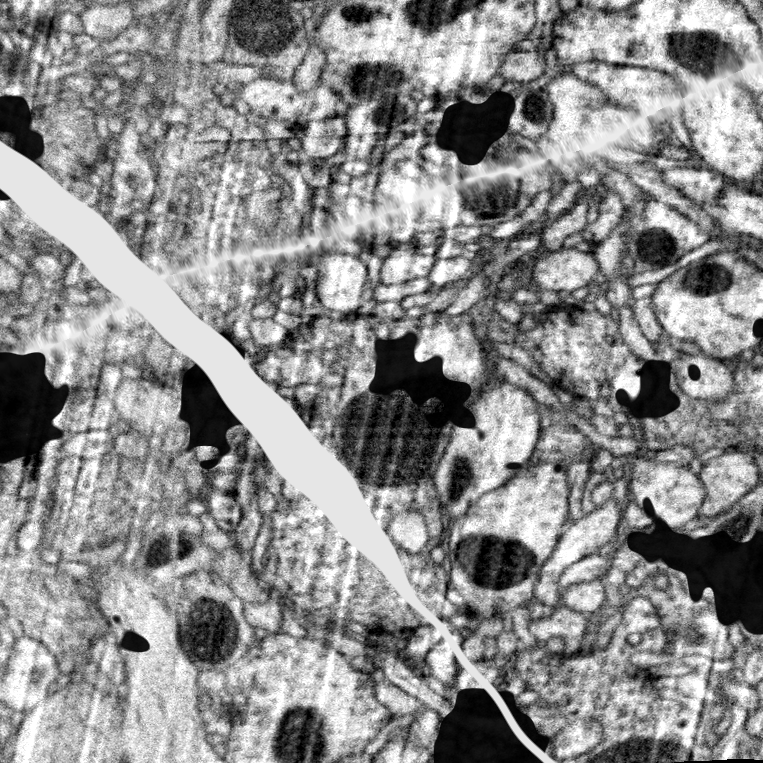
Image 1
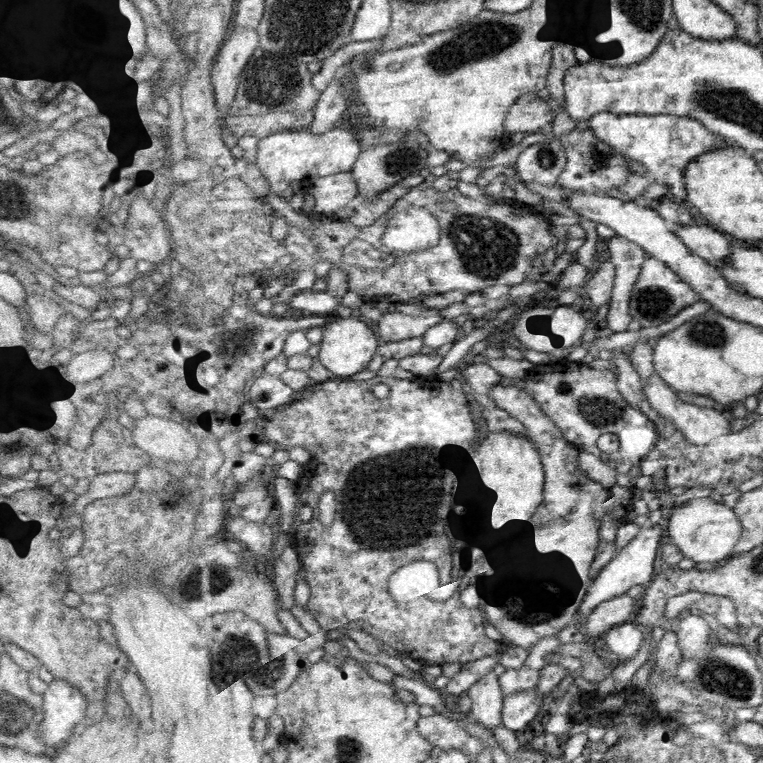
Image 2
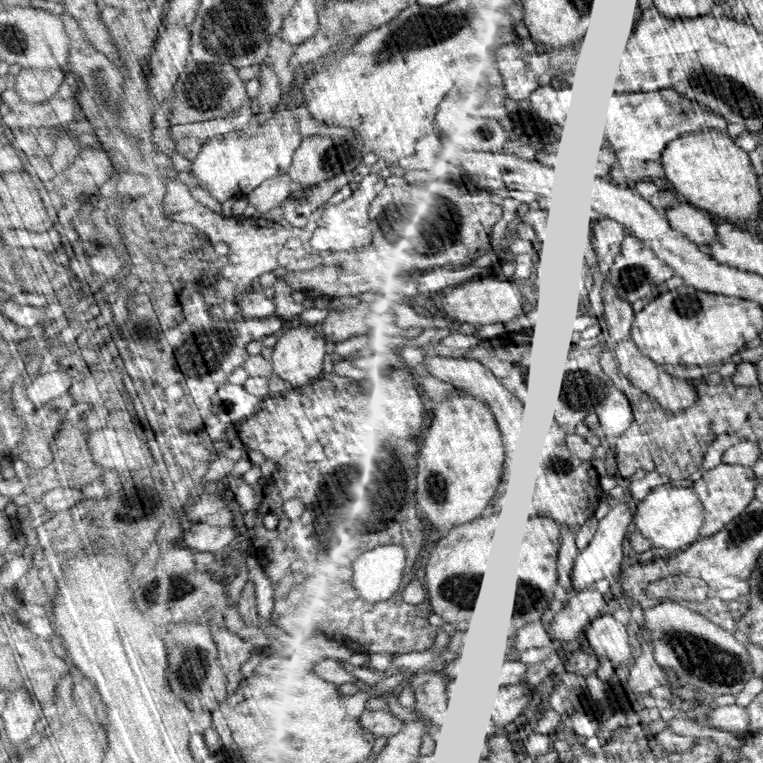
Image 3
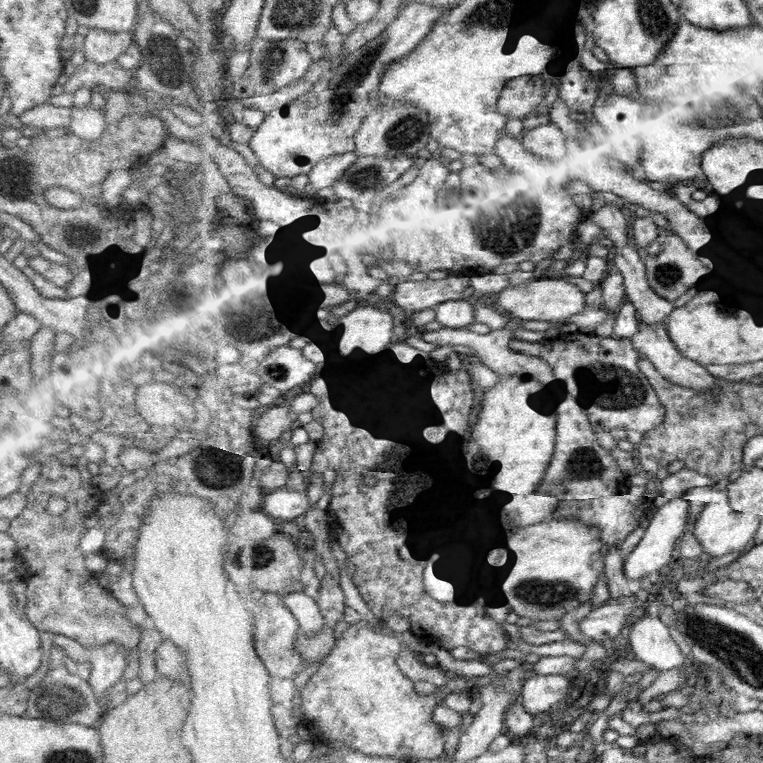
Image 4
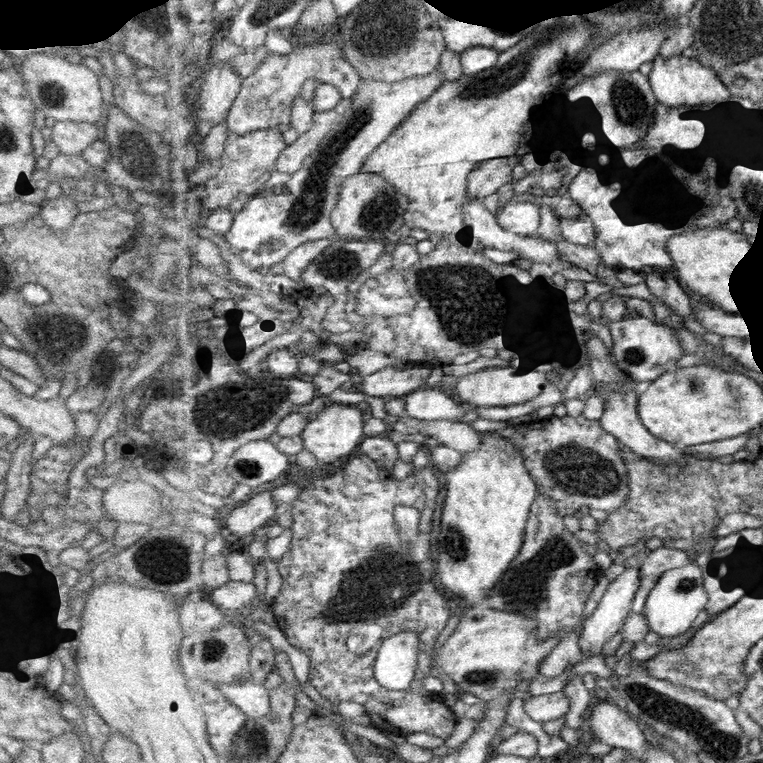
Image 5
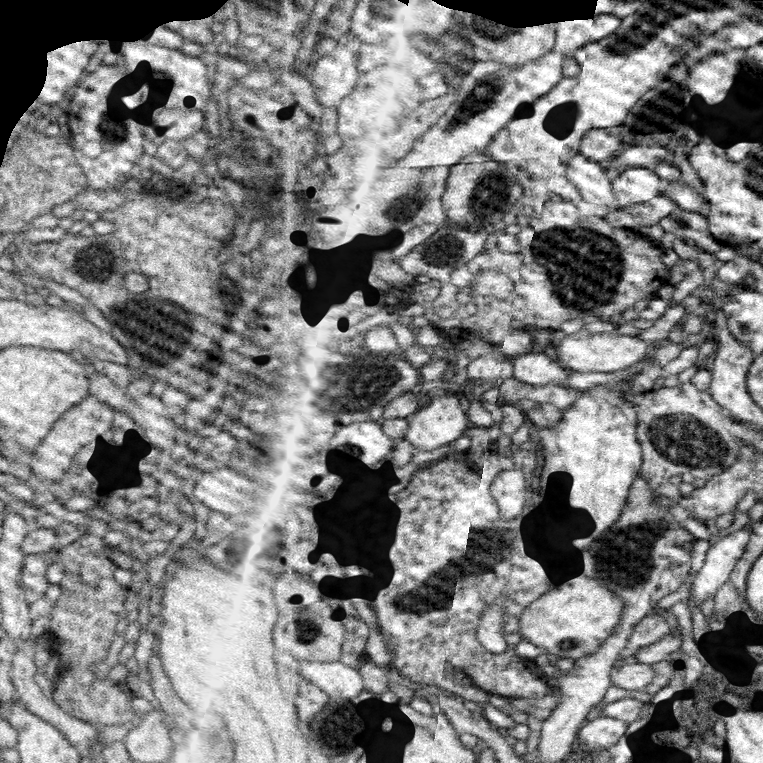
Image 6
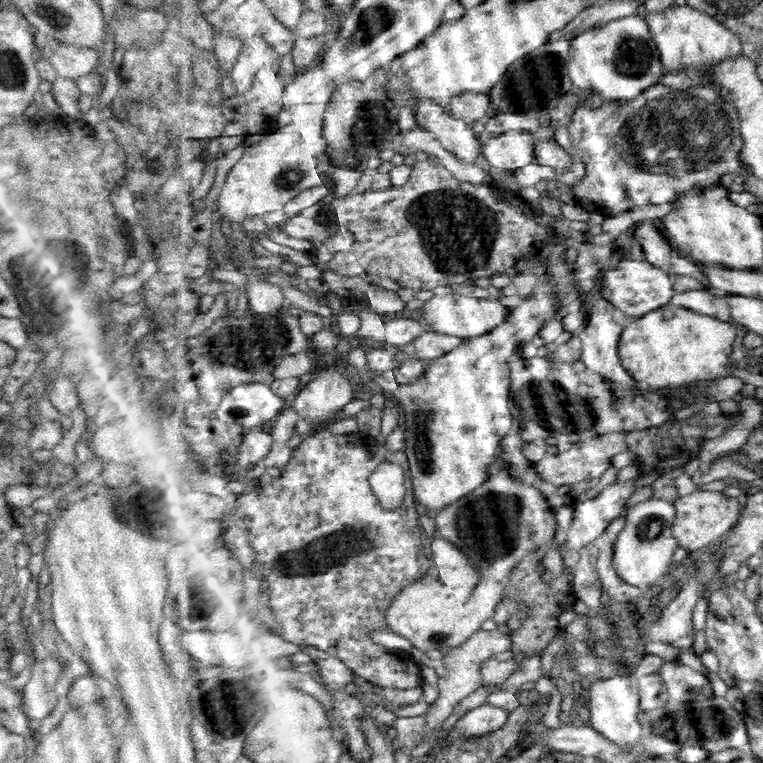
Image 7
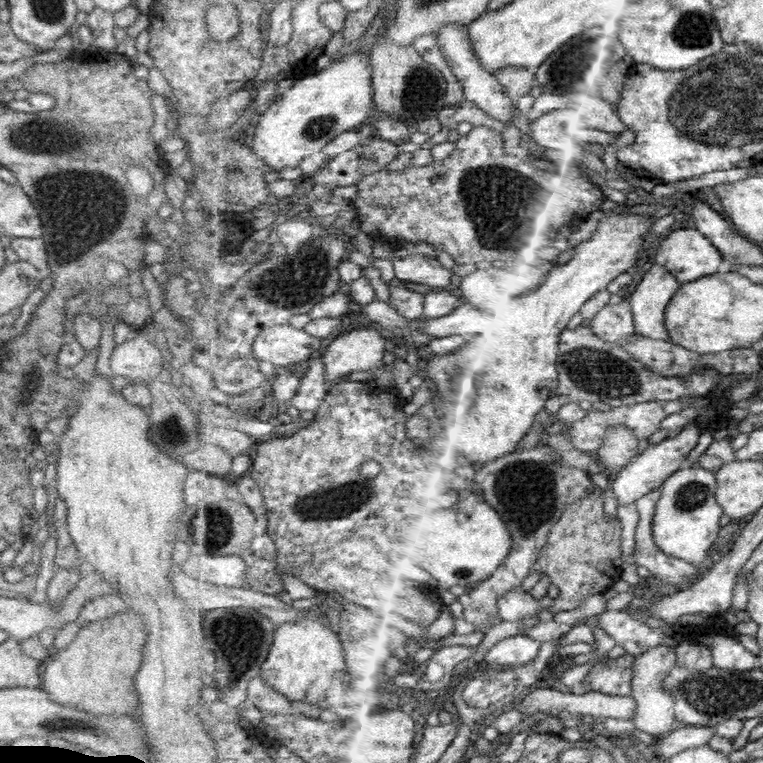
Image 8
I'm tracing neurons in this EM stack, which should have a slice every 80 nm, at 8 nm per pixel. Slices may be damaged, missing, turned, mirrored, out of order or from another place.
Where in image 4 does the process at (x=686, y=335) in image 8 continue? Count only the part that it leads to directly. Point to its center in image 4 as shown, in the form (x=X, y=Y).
(x=726, y=326)

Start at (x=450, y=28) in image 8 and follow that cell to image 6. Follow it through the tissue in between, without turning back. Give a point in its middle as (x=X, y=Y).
(x=596, y=185)

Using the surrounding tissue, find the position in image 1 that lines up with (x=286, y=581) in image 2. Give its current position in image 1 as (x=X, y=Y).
(x=252, y=546)

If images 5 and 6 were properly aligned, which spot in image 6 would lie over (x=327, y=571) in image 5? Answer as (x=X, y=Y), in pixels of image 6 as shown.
(x=424, y=558)

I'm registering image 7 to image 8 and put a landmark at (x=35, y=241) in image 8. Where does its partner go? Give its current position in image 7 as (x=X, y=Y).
(x=8, y=320)

